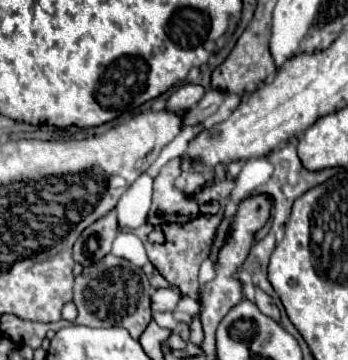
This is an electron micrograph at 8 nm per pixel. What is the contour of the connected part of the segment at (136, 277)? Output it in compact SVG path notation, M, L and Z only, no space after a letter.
M106 255L100 263L86 267L74 281L74 303L78 317L74 323L86 327L124 327L134 339L140 339L152 321L150 309L150 283L144 271L126 259Z

